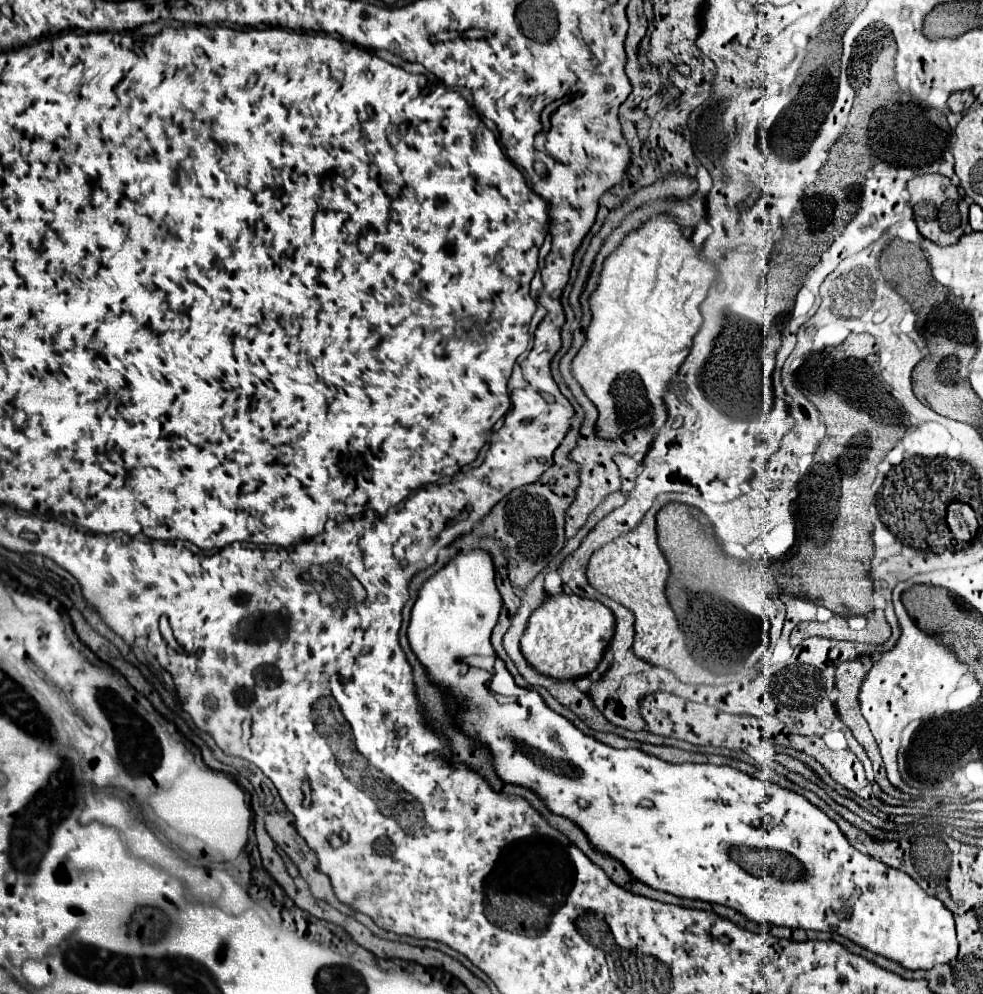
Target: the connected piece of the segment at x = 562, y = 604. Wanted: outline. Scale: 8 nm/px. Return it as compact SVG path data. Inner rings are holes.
M561 592L557 596L547 594L529 616L527 628L521 636L521 654L545 676L553 676L557 680L577 678L581 674L591 674L599 666L613 634L615 616L605 604L569 592Z

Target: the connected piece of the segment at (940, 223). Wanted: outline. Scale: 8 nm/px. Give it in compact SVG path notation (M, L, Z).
M921 174L909 182L907 190L911 196L911 208L915 212L917 228L925 238L929 238L937 244L955 244L959 240L959 236L965 234L967 206L965 206L963 196L959 194L959 188L955 188L949 178L945 178L941 174Z

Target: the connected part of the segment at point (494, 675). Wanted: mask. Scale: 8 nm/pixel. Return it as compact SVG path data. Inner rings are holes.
M473 548L473 550L467 550L467 552L461 552L461 554L457 554L453 560L449 560L437 574L433 574L423 586L421 586L421 590L419 590L419 596L417 596L417 602L415 602L415 606L413 606L413 610L411 610L411 622L409 622L409 630L407 630L407 638L409 638L409 644L411 644L411 648L413 648L413 652L417 654L417 658L421 660L421 664L427 668L427 672L429 672L429 676L431 676L431 680L435 682L435 684L441 684L441 686L445 686L445 688L449 688L449 692L455 696L455 698L459 698L463 704L465 704L465 712L461 712L461 728L463 728L463 732L467 734L467 736L471 736L473 740L479 740L479 742L483 742L483 744L487 744L489 746L489 750L491 750L491 754L495 756L495 770L497 770L497 774L499 774L499 778L503 780L503 782L511 782L511 784L521 784L521 786L527 786L527 788L531 788L533 792L537 792L543 800L545 800L545 804L547 804L547 808L551 810L551 812L555 812L555 814L561 814L561 816L567 816L569 820L573 820L575 824L579 824L581 828L583 828L583 832L587 834L587 838L591 840L591 844L597 848L597 850L601 850L601 852L605 852L605 854L609 854L609 856L613 856L613 858L617 858L617 860L621 860L623 864L625 864L625 868L633 874L633 878L637 878L637 880L641 880L641 882L645 882L647 886L651 886L651 888L657 888L657 890L663 890L663 892L671 892L671 894L675 894L675 896L683 896L683 898L693 898L693 900L705 900L705 902L717 902L717 904L721 904L721 906L729 906L729 908L733 908L733 910L737 910L737 912L741 912L745 918L749 918L749 920L757 920L757 922L765 922L765 924L773 924L775 926L791 926L791 928L803 928L803 930L821 930L821 932L835 932L835 934L841 934L841 936L845 936L845 938L849 938L851 942L855 942L857 946L861 946L861 948L867 948L869 952L873 952L873 954L879 954L879 956L885 956L887 960L893 960L893 962L899 962L901 966L905 966L907 970L931 970L933 966L937 966L937 964L947 964L947 962L951 962L951 960L955 960L957 958L957 948L959 948L959 942L957 942L957 934L955 934L955 920L953 920L953 912L939 900L939 898L935 898L935 896L929 896L909 874L905 874L905 872L901 872L901 870L895 870L895 868L889 868L889 866L885 866L883 862L879 862L879 860L875 860L875 858L871 858L871 856L867 856L867 854L861 854L859 850L855 850L851 844L849 844L849 840L845 838L845 834L841 834L841 830L839 830L839 826L825 814L825 812L821 812L817 806L813 806L807 798L803 798L801 794L797 794L797 792L793 792L793 790L785 790L785 788L781 788L781 786L775 786L775 784L771 784L771 782L765 782L765 780L759 780L759 778L755 778L755 776L749 776L749 774L745 774L745 772L741 772L741 770L735 770L735 768L731 768L731 766L715 766L715 764L693 764L693 762L685 762L685 764L671 764L671 762L667 762L667 760L661 760L661 758L657 758L657 756L651 756L651 754L645 754L645 752L641 752L641 750L637 750L637 748L625 748L625 750L617 750L617 748L613 748L613 746L607 746L607 744L603 744L603 742L599 742L599 740L593 740L591 736L587 736L587 734L583 734L581 730L577 730L567 718L563 718L563 716L559 716L557 712L553 712L545 702L543 702L543 698L535 692L535 690L527 690L527 688L519 688L515 682L513 682L513 676L509 674L509 670L505 668L505 664L501 662L501 660L497 660L495 658L495 666L493 666L493 672L487 672L487 670L481 670L481 668L471 668L469 664L463 664L463 660L467 658L467 656L471 656L471 654L475 654L475 656L495 656L495 650L493 650L493 646L491 646L491 630L493 630L493 626L495 626L495 622L497 622L497 616L499 616L499 610L501 610L501 606L493 606L493 586L495 586L495 570L493 570L493 556L487 552L487 550L483 550L483 548ZM755 850L775 850L775 858L771 856L771 862L769 864L761 864L761 862L757 862L757 858L755 858ZM763 866L769 866L769 874L767 876L763 876Z

